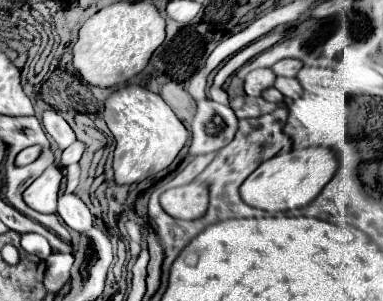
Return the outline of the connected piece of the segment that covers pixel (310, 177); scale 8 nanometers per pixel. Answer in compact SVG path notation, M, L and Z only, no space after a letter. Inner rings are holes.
M309 147L303 151L289 151L277 153L275 157L261 163L239 187L241 199L247 201L251 207L277 213L277 211L291 211L309 205L319 191L327 185L337 169L337 157L331 149L325 147Z

